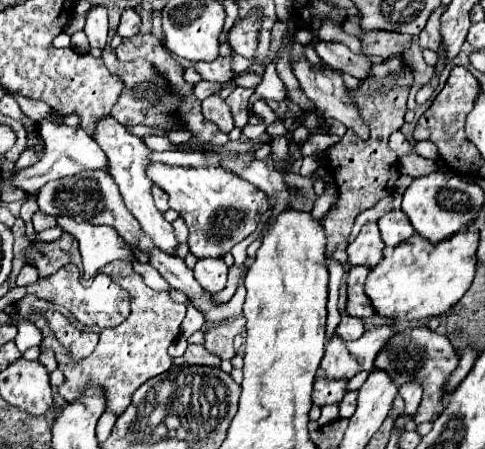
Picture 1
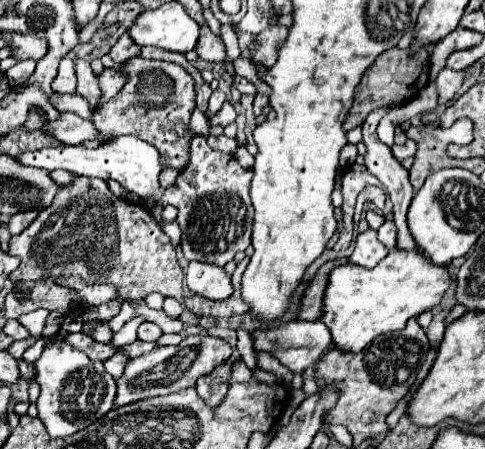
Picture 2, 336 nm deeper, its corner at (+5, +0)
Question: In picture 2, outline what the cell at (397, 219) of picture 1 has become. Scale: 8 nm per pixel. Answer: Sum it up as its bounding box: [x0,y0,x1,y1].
[378,220,396,250]

